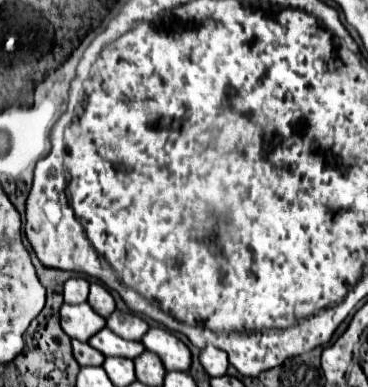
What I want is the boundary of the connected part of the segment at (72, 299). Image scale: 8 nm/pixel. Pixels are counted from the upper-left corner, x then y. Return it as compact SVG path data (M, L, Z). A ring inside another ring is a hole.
M82 277L68 279L66 285L64 285L64 301L70 303L70 305L84 303L88 299L88 287L90 287L90 283Z

